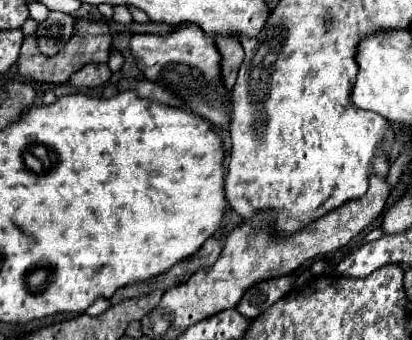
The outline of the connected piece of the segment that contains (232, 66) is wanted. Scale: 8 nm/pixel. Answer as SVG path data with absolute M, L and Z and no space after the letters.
M217 37L215 39L215 47L221 55L221 77L223 77L223 83L225 87L231 91L233 85L235 85L235 79L237 79L237 71L239 71L239 65L243 63L243 47L239 43L239 39L233 39L233 37Z

